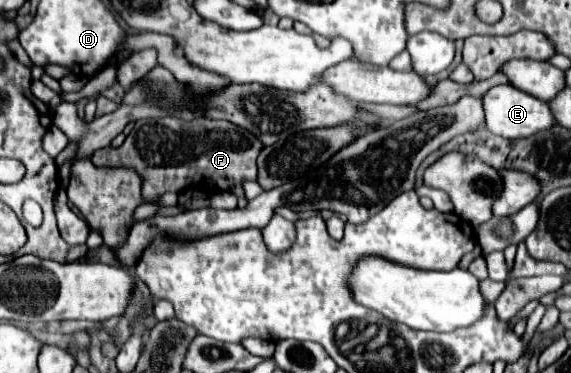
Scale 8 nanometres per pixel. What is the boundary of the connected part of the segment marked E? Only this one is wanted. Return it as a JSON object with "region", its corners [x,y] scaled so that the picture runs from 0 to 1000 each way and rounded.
{"region":[[[874,225],[856,236],[846,252],[846,295],[849,295],[849,343],[860,359],[881,365],[881,370],[923,370],[951,343],[965,343],[972,332],[968,311],[961,306],[961,290],[954,273],[947,273],[937,257],[926,257],[923,247],[891,231],[891,225]]]}

